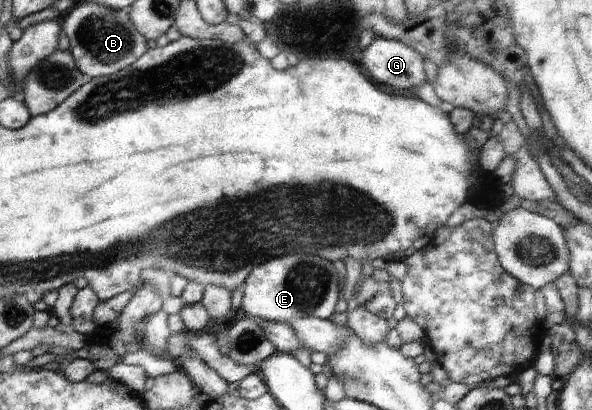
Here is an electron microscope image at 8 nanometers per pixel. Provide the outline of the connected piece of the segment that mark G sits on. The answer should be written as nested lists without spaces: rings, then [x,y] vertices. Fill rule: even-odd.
[[[376,37],[362,50],[362,66],[384,86],[396,90],[413,90],[426,80],[424,59],[400,41]]]

